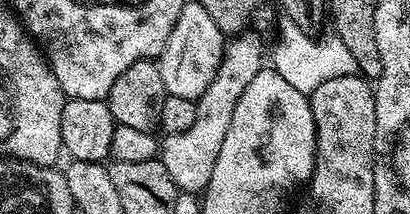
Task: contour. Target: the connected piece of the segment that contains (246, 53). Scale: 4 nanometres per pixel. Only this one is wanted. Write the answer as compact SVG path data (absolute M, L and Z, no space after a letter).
M249 31L239 32L225 42L222 50L222 62L218 64L218 74L212 83L203 91L196 104L196 121L188 131L167 133L160 141L160 160L172 177L172 183L179 190L195 195L205 190L212 179L212 167L216 167L216 155L220 155L220 143L224 143L224 135L228 135L228 127L232 123L232 111L236 111L236 103L240 103L240 95L248 87L248 83L264 67L262 61L262 45Z

